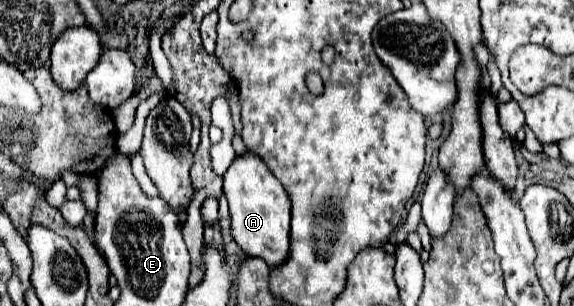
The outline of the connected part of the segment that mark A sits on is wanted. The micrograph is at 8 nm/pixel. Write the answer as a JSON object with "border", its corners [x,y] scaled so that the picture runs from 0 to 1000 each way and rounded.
{"border":[[[439,493],[411,507],[401,552],[390,565],[390,637],[401,663],[404,768],[411,794],[432,833],[456,840],[470,873],[488,866],[502,840],[505,644],[467,539]]]}

